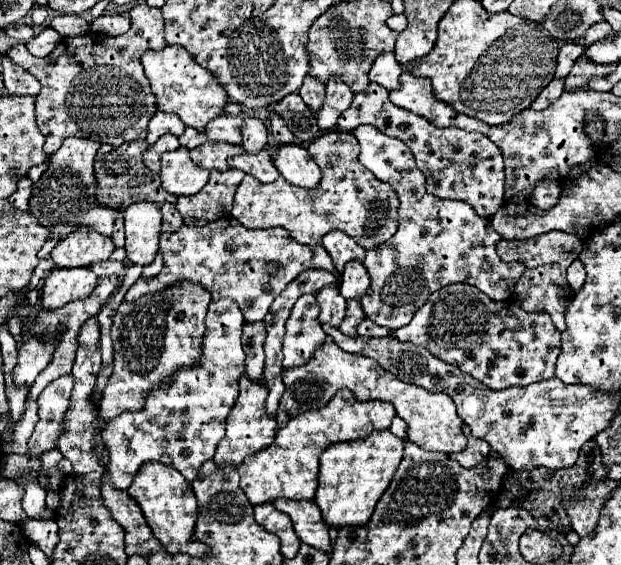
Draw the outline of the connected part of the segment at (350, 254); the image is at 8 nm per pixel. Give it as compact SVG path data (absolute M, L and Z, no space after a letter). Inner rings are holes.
M330 231L322 239L322 247L330 253L336 271L340 273L348 261L364 261L364 249L346 233Z

